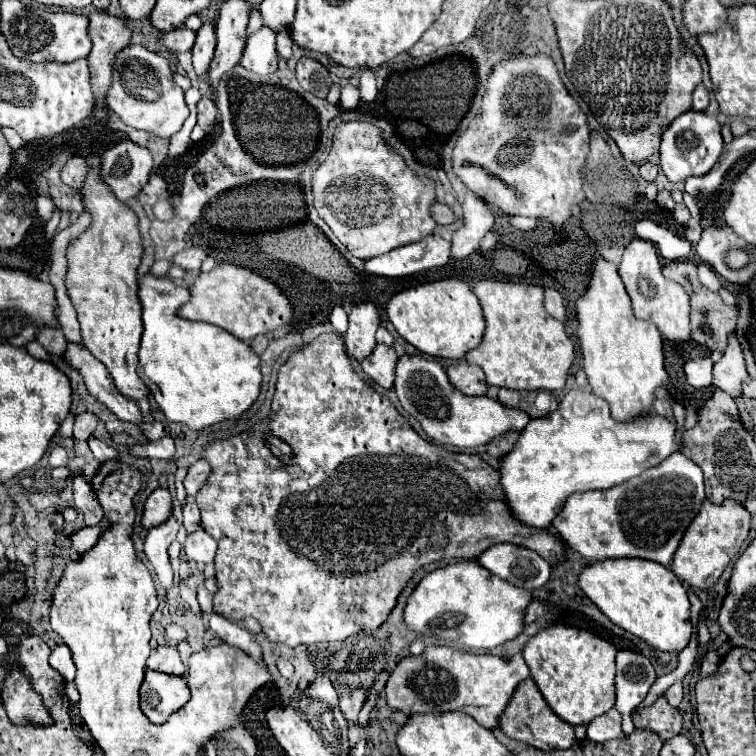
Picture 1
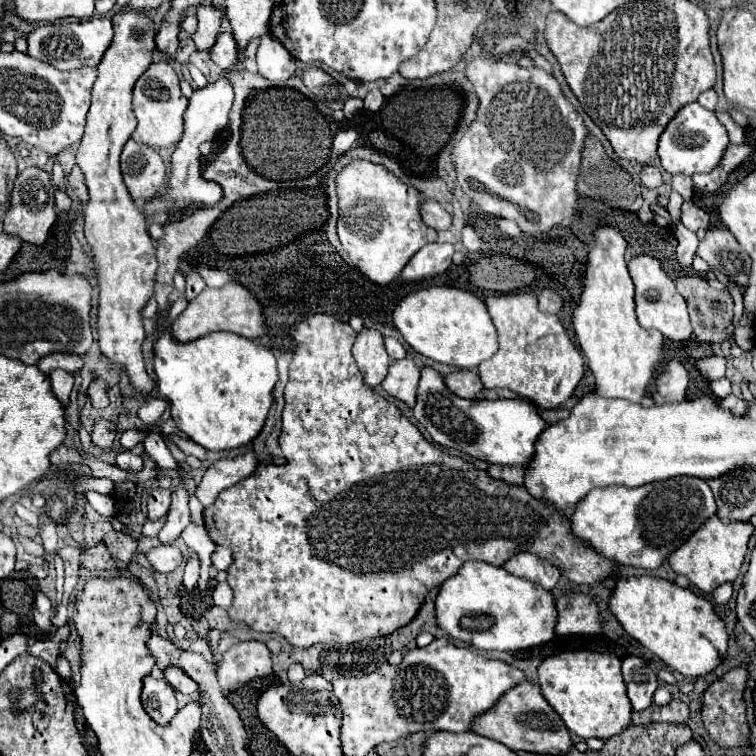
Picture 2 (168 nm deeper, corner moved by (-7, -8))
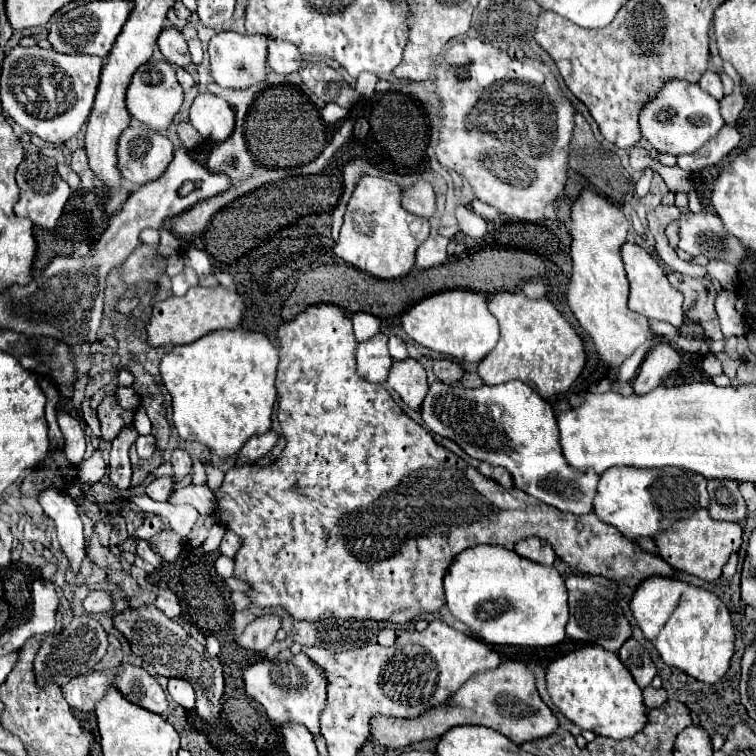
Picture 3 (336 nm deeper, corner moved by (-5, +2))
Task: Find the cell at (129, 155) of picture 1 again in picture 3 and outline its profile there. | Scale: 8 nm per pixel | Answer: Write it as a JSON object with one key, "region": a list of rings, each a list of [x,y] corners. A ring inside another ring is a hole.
{"region":[[[129,126],[119,136],[117,166],[121,176],[133,186],[157,180],[173,160],[173,144],[161,134],[145,126]]]}

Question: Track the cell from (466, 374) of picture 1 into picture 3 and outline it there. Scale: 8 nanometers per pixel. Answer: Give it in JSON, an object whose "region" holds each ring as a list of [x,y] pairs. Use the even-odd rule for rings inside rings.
{"region":[[[447,358],[435,360],[435,362],[433,362],[433,372],[435,372],[435,376],[437,376],[441,382],[445,382],[445,384],[453,384],[453,382],[457,382],[457,380],[463,376],[463,368],[461,368],[459,364],[447,360]]]}

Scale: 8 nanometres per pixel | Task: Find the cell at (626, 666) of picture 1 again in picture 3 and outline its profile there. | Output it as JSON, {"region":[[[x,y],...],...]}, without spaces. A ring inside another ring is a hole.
{"region":[[[629,638],[621,646],[619,658],[625,664],[625,668],[631,672],[631,676],[635,678],[635,682],[639,684],[639,688],[645,688],[645,686],[651,684],[653,676],[657,674],[655,664],[653,664],[649,652],[635,638]]]}

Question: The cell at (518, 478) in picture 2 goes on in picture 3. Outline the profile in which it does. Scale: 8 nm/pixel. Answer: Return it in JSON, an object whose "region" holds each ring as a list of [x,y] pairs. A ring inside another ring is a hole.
{"region":[[[479,464],[477,470],[479,470],[483,476],[487,476],[487,478],[495,480],[497,484],[501,484],[503,488],[513,488],[513,480],[511,480],[511,476],[509,476],[509,472],[507,472],[505,468],[493,468],[493,466],[489,466],[489,464]]]}

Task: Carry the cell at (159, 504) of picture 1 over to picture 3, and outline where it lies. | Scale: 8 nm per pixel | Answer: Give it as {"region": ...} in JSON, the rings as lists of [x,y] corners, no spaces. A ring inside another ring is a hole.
{"region":[[[163,476],[163,478],[153,480],[153,482],[145,488],[145,494],[147,494],[151,500],[155,500],[155,502],[167,502],[169,496],[173,494],[173,478]]]}

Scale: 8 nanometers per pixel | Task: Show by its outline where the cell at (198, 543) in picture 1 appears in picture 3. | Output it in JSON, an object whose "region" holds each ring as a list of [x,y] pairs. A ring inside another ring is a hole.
{"region":[[[225,532],[225,536],[223,536],[223,540],[221,540],[221,546],[219,546],[219,550],[221,550],[221,554],[225,554],[225,556],[235,556],[237,554],[237,550],[241,548],[241,538],[237,538],[235,536],[235,532]]]}

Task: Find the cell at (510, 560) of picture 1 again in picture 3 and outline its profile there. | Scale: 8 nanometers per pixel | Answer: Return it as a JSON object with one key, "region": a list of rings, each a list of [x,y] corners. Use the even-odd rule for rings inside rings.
{"region":[[[535,536],[521,540],[521,542],[515,546],[515,552],[517,552],[519,556],[529,558],[529,560],[539,562],[539,564],[553,564],[553,560],[555,560],[553,548],[549,548],[549,544],[545,544],[543,540],[537,540]]]}

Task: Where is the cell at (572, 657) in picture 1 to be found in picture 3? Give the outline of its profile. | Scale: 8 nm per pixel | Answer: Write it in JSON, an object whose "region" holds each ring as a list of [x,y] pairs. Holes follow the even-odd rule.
{"region":[[[583,646],[553,660],[547,666],[547,690],[565,718],[597,736],[623,740],[635,736],[647,724],[647,708],[637,682],[617,654],[599,646]]]}

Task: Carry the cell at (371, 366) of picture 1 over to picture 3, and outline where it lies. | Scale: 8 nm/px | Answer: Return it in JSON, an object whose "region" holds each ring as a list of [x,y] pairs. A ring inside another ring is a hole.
{"region":[[[409,358],[403,362],[395,362],[391,366],[387,384],[401,396],[401,400],[409,408],[413,408],[415,412],[421,410],[421,400],[425,400],[429,382],[427,382],[427,374],[425,374],[423,366],[417,360]]]}

